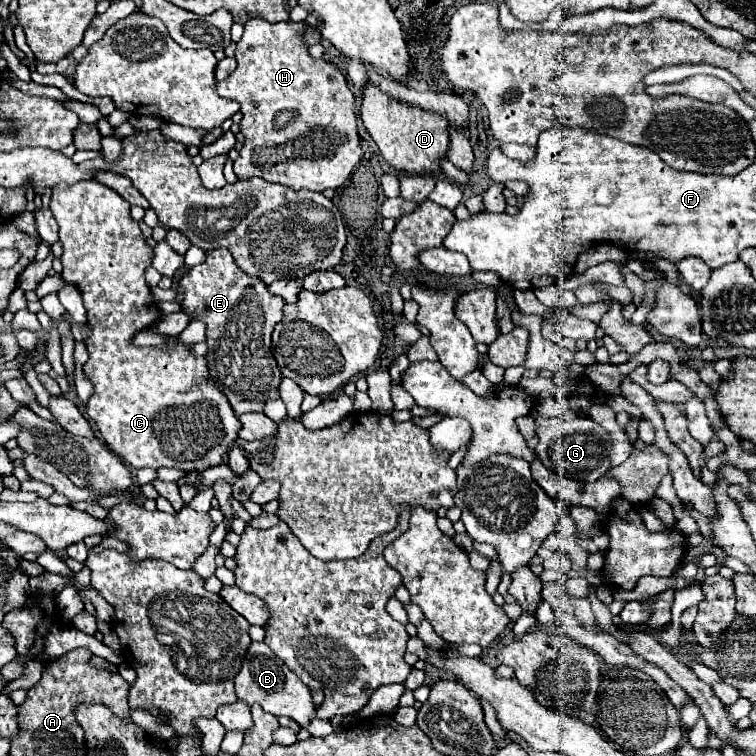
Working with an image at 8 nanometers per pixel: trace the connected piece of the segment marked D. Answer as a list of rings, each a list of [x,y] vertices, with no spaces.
[[[367,83],[367,87],[363,89],[361,119],[365,129],[377,143],[383,159],[397,171],[407,175],[429,175],[441,171],[441,161],[445,159],[451,141],[449,123],[445,117],[395,101],[389,95],[381,93],[375,85]]]

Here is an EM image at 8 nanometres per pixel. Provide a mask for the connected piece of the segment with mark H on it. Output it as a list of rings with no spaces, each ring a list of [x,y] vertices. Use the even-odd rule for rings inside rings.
[[[263,19],[247,21],[245,33],[235,51],[237,69],[225,81],[217,83],[217,93],[225,99],[237,101],[243,113],[241,131],[245,135],[245,143],[239,159],[233,163],[237,179],[261,177],[271,183],[283,183],[295,191],[325,191],[341,187],[361,159],[357,99],[347,87],[347,79],[337,65],[327,59],[309,57],[307,45],[301,41],[303,27],[305,23],[267,23]]]

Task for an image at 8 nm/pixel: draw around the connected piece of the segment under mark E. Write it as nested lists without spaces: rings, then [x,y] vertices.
[[[213,249],[213,251],[207,251],[207,259],[201,263],[201,265],[195,265],[191,267],[183,279],[181,279],[181,287],[185,291],[185,299],[183,299],[183,313],[189,315],[191,319],[199,319],[205,323],[207,327],[207,367],[209,367],[209,379],[215,383],[215,387],[229,399],[233,411],[237,415],[243,415],[243,413],[251,413],[251,411],[257,411],[257,413],[263,413],[265,409],[265,403],[269,399],[279,399],[279,383],[283,379],[279,367],[277,367],[277,361],[271,353],[271,333],[273,333],[273,327],[281,321],[283,317],[283,299],[269,293],[267,285],[263,281],[259,281],[257,277],[251,277],[247,273],[243,273],[231,253],[227,249]]]

